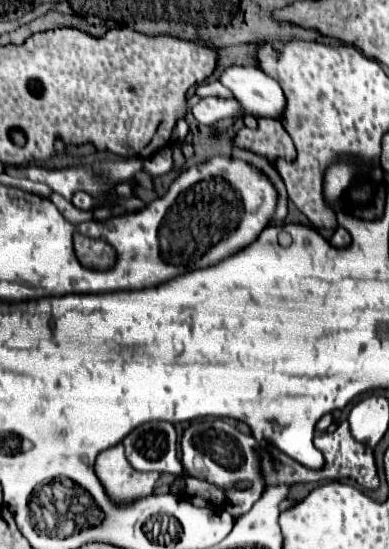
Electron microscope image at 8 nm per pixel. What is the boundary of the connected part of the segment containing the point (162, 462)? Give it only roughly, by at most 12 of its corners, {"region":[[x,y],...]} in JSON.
{"region":[[149,421],[123,439],[137,471],[181,475],[177,433],[171,423]]}

